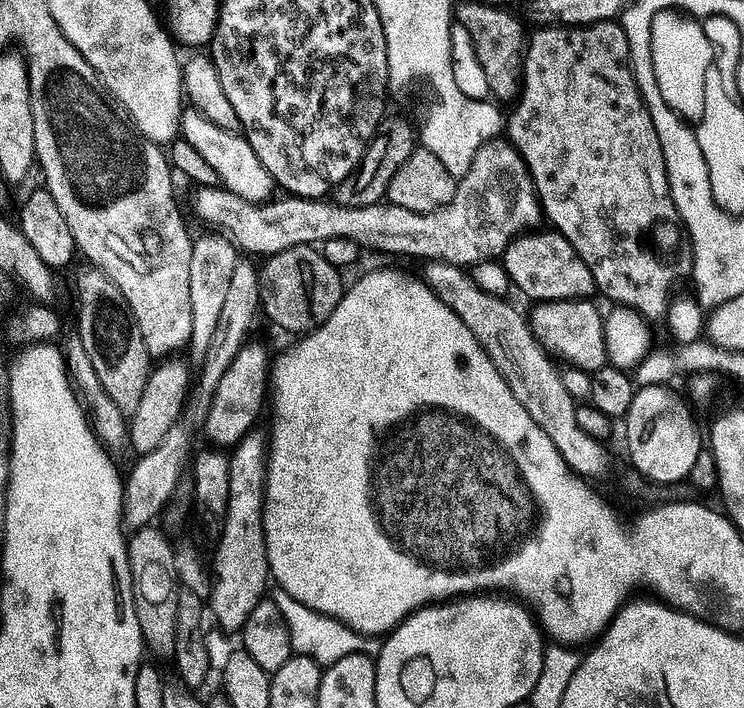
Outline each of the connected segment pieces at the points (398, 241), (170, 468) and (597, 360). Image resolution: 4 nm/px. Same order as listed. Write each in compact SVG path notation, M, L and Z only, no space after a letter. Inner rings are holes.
M491 142L485 143L483 147L483 155L486 156L496 156L496 165L492 168L492 173L485 178L480 184L480 196L472 197L472 184L471 179L465 178L459 181L456 196L454 199L446 205L445 208L439 208L436 212L410 212L408 210L402 210L394 206L393 204L383 202L378 205L370 206L366 209L354 209L347 206L339 206L336 204L328 204L332 202L313 202L310 200L302 200L299 198L284 198L288 200L277 199L275 202L269 202L263 206L257 204L251 204L246 202L242 198L238 198L234 193L225 190L223 187L201 187L196 196L196 212L205 220L208 224L213 224L213 229L219 230L221 233L226 234L227 238L236 245L241 253L246 254L246 252L253 252L256 256L262 256L261 258L269 258L278 255L280 252L288 251L292 247L302 247L304 245L313 246L323 246L326 242L330 242L334 238L350 238L350 242L358 242L361 249L368 250L368 248L373 248L376 252L385 252L388 256L413 256L416 260L424 260L423 262L439 262L442 264L453 264L459 268L465 270L471 270L476 267L477 264L490 264L501 259L500 255L507 253L510 248L510 243L508 240L512 240L516 235L519 234L523 228L532 228L528 230L536 230L541 227L542 224L542 209L540 206L540 198L536 195L536 187L531 182L531 179L525 169L524 162L520 158L520 153L515 151L511 143L503 142Z
M181 422L170 428L165 441L158 450L137 459L138 463L127 475L124 490L123 527L127 535L133 536L144 528L151 527L156 518L165 511L164 506L175 492L180 478L185 477L190 464L192 434L187 423Z
M591 299L587 300L549 300L535 305L530 312L532 333L542 347L565 365L586 373L594 373L609 367L607 352L605 313Z

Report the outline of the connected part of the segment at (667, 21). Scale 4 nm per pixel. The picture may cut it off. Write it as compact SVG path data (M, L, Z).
M661 14L661 20L655 27L654 50L657 52L658 78L668 102L684 114L690 114L690 100L702 101L702 84L706 84L706 74L715 60L715 49L705 32L700 28L686 24L684 20Z

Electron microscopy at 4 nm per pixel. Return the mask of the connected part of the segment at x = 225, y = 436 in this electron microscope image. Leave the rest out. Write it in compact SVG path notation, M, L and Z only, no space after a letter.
M248 342L234 359L233 364L218 383L217 392L213 396L208 417L202 426L208 431L209 445L220 450L231 450L246 438L248 432L257 427L256 419L260 416L264 404L266 408L266 385L270 380L270 356L260 344Z

